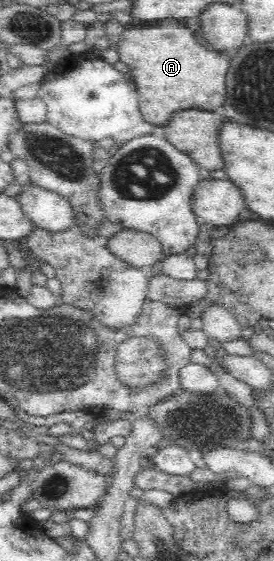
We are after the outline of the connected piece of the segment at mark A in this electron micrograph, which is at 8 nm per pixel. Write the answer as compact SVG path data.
M168 18L142 26L128 27L117 44L119 61L129 68L138 92L138 106L144 120L160 131L174 112L188 109L222 111L226 102L225 76L229 58L198 43L184 22Z

